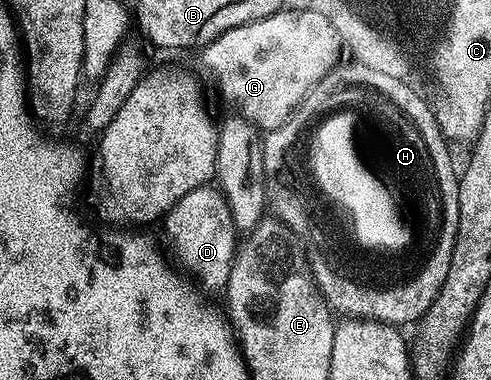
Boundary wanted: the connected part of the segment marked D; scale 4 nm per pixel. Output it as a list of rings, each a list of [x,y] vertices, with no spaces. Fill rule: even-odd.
[[[205,184],[189,191],[167,212],[163,224],[165,239],[178,263],[207,290],[224,290],[230,279],[233,260],[236,259],[239,233],[231,217],[230,206],[220,190],[216,186]]]

